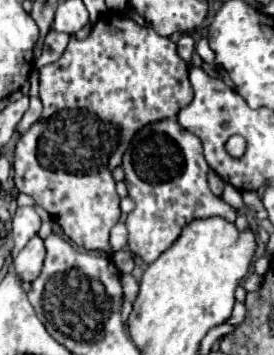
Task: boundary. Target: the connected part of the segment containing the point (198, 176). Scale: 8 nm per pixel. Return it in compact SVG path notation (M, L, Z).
M168 118L142 128L126 150L122 168L126 172L128 196L136 202L136 208L126 220L130 234L128 246L148 264L170 248L182 228L194 218L222 216L230 222L236 220L236 212L208 188L208 164L202 154L200 138L184 130L176 120Z

